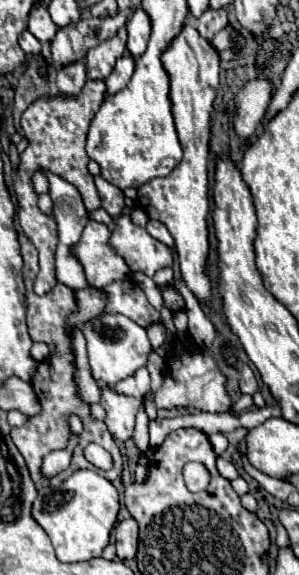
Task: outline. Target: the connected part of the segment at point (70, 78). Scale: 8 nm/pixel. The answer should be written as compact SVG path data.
M73 61L65 67L61 67L57 71L57 77L55 77L55 85L57 85L57 91L63 93L63 95L77 95L83 85L85 85L87 77L85 77L85 61Z

